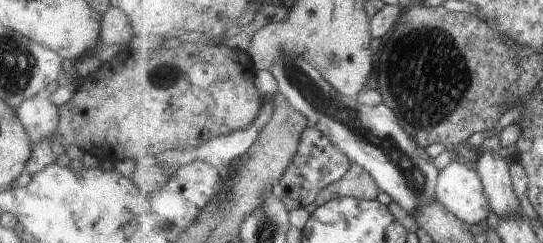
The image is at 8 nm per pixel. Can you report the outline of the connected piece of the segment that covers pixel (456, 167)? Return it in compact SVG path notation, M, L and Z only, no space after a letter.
M451 163L443 168L437 186L438 199L468 224L483 223L494 211L478 168Z

